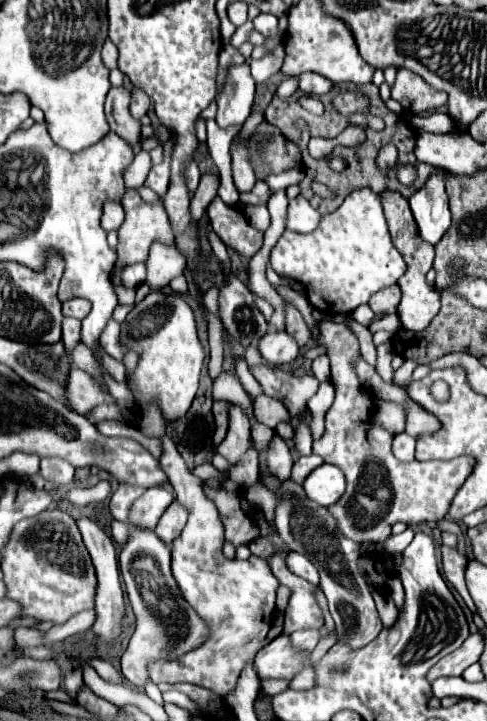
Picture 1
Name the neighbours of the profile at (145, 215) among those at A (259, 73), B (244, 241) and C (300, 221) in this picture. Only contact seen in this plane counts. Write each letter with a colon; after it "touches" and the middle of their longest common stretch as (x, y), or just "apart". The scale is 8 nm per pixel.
A: apart
B: apart
C: apart

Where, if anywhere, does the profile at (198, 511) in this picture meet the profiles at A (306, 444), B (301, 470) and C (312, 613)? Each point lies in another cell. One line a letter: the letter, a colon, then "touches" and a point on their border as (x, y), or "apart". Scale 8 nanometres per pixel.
A: apart
B: apart
C: touches (273, 572)

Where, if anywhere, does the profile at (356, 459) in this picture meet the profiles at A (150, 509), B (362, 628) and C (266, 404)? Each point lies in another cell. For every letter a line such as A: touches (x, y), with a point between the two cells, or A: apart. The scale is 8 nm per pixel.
A: apart
B: touches (338, 528)
C: apart

